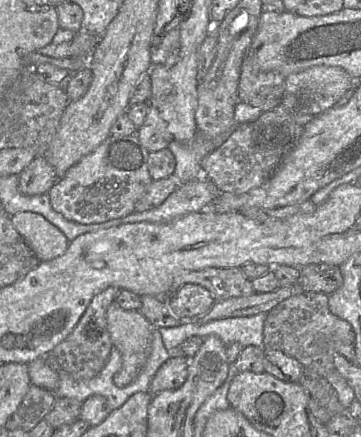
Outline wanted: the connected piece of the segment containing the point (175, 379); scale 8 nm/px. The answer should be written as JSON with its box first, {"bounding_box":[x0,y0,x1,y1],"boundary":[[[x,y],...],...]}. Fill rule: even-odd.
{"bounding_box":[148,357,188,396],"boundary":[[[170,357],[155,373],[148,393],[154,396],[165,390],[180,388],[187,379],[188,365],[186,357]]]}

